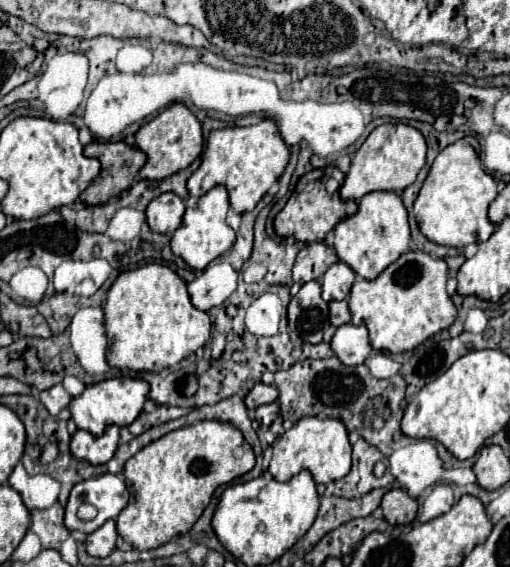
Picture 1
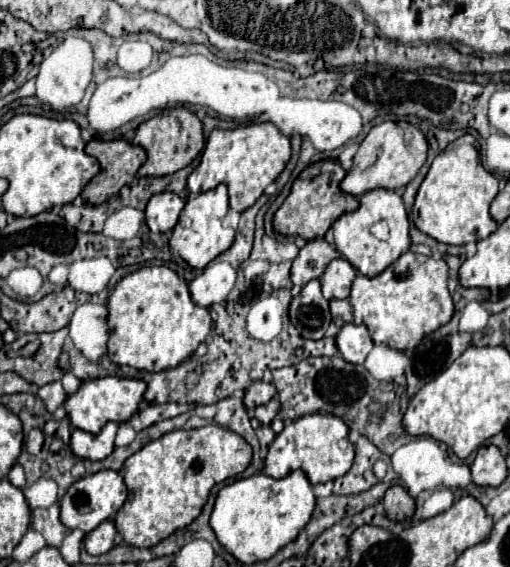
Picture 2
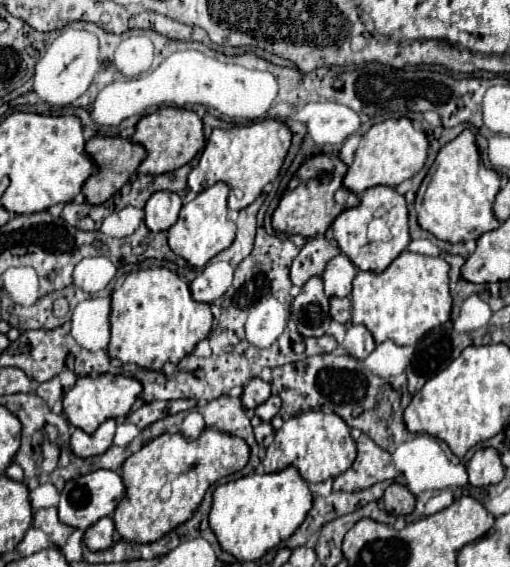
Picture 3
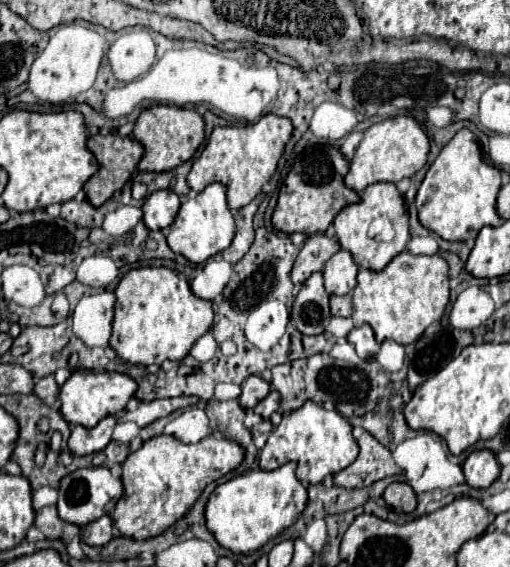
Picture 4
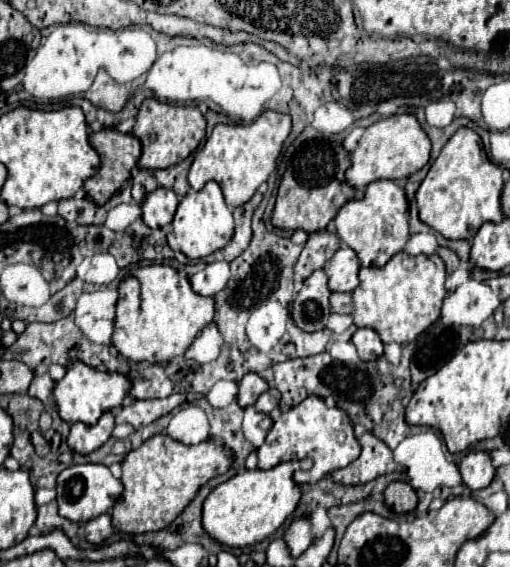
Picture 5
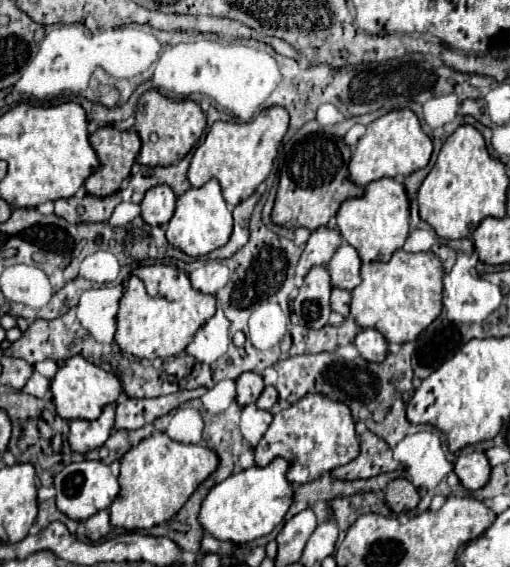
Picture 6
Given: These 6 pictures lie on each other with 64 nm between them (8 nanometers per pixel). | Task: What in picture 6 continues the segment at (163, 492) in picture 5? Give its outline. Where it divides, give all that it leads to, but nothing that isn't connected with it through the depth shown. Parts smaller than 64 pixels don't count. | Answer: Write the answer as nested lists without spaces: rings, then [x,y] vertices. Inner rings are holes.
[[[156,432],[122,456],[120,494],[110,506],[110,522],[128,532],[162,524],[184,506],[196,486],[214,470],[216,454],[210,448],[174,442],[166,432]]]

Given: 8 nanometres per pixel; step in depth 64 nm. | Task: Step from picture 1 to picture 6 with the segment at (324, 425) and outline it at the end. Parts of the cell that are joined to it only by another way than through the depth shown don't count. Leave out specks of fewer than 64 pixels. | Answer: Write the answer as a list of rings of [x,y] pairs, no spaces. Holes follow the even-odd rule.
[[[306,394],[286,410],[274,414],[272,424],[254,448],[256,466],[266,466],[272,458],[282,456],[288,462],[288,482],[304,484],[316,480],[324,470],[348,464],[360,454],[360,442],[354,432],[350,408],[322,394]]]

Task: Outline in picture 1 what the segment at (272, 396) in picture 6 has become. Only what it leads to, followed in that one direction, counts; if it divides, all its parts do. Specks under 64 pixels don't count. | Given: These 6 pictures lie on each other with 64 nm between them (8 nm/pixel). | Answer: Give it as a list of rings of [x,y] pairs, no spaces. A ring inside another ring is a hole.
[[[272,402],[272,404],[264,404],[264,406],[258,406],[256,408],[256,420],[260,422],[260,426],[270,426],[272,420],[276,418],[280,406],[278,402]]]

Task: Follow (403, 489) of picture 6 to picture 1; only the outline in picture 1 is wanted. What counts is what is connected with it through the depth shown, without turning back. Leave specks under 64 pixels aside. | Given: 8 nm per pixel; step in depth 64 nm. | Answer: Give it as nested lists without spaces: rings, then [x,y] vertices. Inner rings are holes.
[[[392,488],[382,498],[382,510],[384,510],[384,518],[390,524],[408,524],[416,518],[418,504],[404,490]]]

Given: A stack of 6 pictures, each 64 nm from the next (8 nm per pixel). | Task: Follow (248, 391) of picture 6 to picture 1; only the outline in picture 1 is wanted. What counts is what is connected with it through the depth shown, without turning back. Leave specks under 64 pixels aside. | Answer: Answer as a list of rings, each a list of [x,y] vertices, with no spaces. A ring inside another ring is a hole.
[[[256,382],[256,384],[252,386],[252,390],[246,394],[244,402],[246,402],[248,410],[252,412],[254,408],[258,408],[258,406],[262,406],[262,404],[270,404],[270,402],[274,402],[276,398],[278,398],[278,390],[276,390],[274,386],[268,386],[268,384],[264,384],[264,382]]]

